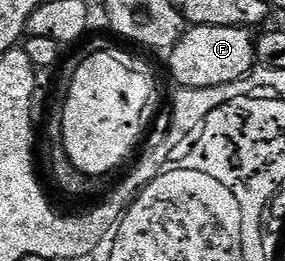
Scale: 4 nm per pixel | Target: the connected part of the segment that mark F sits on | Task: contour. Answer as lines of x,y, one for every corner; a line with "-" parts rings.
191,26
167,54
168,69
181,89
209,89
240,81
253,72
256,42
247,28

